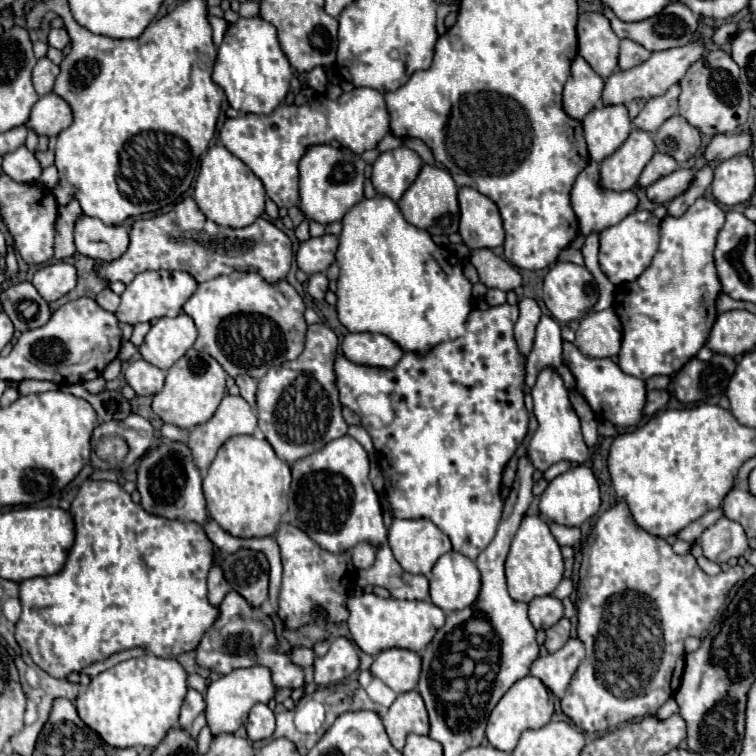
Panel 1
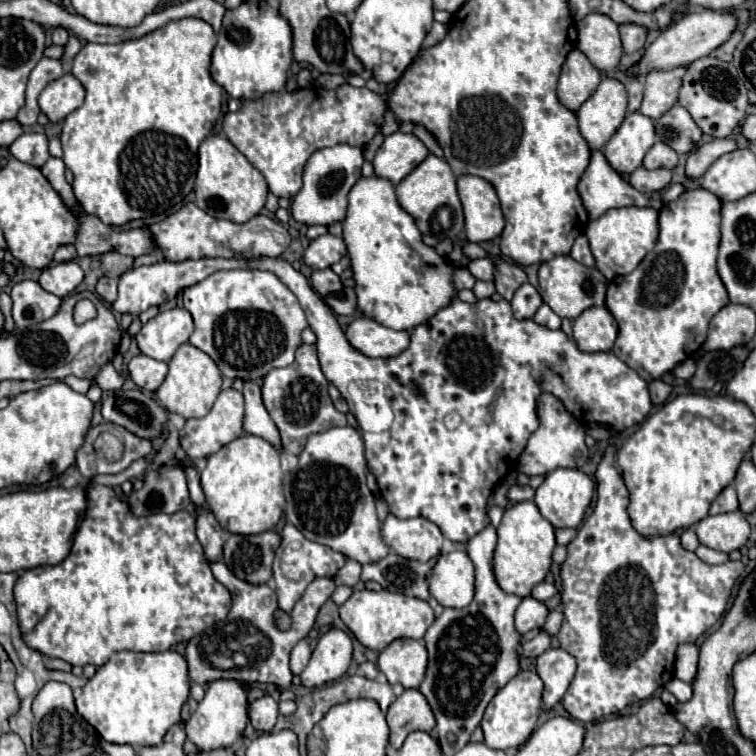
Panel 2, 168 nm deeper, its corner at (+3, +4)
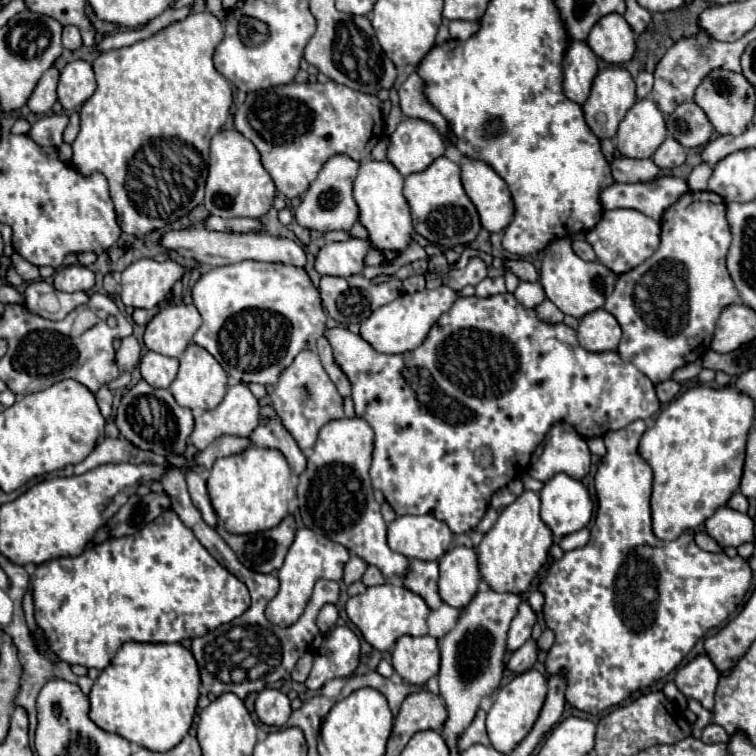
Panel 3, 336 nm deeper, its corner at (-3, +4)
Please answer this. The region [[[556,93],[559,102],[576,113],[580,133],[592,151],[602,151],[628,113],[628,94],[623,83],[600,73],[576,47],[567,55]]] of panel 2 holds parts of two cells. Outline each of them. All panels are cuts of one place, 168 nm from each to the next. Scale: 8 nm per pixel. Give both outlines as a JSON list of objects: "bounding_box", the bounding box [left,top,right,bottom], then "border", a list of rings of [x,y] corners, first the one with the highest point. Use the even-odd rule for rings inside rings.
[{"bounding_box":[556,47,604,113],"border":[[[574,47],[567,55],[559,76],[556,91],[559,102],[576,113],[597,90],[603,76],[604,74],[589,62],[584,52]]]},{"bounding_box":[576,75,628,151],"border":[[[604,75],[597,90],[576,112],[580,133],[589,149],[602,151],[627,113],[628,94],[623,83]]]}]

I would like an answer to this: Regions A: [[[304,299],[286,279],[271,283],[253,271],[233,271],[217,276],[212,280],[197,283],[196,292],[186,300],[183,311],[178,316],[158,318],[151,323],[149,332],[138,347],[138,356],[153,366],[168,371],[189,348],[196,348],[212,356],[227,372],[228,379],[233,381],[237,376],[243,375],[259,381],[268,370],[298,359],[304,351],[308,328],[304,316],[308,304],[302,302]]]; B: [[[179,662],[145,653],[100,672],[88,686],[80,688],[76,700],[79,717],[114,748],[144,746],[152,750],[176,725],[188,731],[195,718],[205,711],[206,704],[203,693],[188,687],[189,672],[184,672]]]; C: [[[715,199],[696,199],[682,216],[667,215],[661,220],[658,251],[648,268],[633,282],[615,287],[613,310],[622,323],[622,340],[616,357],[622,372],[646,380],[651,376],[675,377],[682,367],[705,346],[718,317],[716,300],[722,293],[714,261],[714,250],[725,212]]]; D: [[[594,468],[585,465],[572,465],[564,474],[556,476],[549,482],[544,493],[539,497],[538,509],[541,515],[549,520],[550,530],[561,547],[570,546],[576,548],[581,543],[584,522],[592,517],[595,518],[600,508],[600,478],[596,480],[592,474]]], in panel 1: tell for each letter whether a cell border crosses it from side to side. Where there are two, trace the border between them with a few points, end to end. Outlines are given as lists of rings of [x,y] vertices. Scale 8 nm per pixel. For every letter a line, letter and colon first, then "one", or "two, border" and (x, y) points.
A: two, border (182, 311), (193, 321), (196, 328), (196, 338), (192, 345), (193, 347)
B: two, border (188, 687), (178, 714), (179, 724)
C: one
D: two, border (549, 522), (553, 521), (582, 528)

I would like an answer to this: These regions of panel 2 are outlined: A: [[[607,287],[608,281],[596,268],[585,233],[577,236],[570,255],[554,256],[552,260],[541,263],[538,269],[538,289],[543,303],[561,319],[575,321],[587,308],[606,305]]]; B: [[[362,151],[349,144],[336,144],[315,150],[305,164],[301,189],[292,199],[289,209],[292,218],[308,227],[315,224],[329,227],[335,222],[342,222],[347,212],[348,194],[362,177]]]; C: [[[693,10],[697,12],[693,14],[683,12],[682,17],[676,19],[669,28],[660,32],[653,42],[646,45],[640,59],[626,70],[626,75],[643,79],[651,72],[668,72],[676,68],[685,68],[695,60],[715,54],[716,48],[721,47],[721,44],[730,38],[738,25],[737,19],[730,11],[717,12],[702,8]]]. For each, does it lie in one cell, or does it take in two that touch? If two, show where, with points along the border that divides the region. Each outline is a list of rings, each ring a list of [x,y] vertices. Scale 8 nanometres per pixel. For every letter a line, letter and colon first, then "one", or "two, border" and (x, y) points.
A: two, border (570, 254), (576, 261), (586, 266), (595, 267)
B: one
C: one

